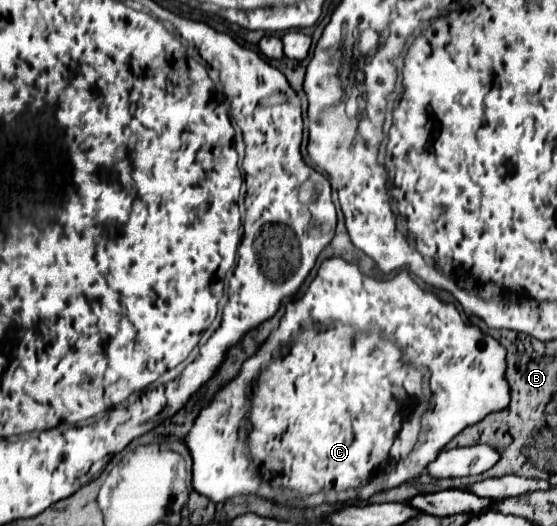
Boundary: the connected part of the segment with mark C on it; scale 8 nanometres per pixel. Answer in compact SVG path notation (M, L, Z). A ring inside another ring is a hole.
M326 258L320 264L316 278L310 282L306 292L298 300L286 304L286 312L280 318L278 328L266 338L262 346L258 346L258 350L248 360L244 360L240 374L232 382L224 384L224 388L220 388L214 394L210 404L206 404L194 418L192 428L184 436L184 444L192 456L192 486L198 494L210 498L212 502L226 502L236 496L256 494L266 500L286 504L292 500L290 492L296 492L302 498L310 496L306 502L300 502L300 506L368 500L378 492L386 492L402 486L404 482L418 480L422 474L426 474L428 464L436 460L436 456L444 450L444 446L462 428L478 424L488 414L508 408L508 404L510 404L510 386L506 380L506 348L492 336L482 334L478 326L464 322L454 304L440 300L440 296L432 290L420 288L406 270L398 272L390 280L376 280L364 276L356 264L350 264L342 258ZM378 332L390 332L390 336L404 348L406 356L416 368L428 368L430 390L434 398L426 414L424 414L426 406L418 408L418 402L412 404L412 400L422 398L420 386L416 394L410 394L404 388L404 384L418 384L416 378L418 370L414 370L404 360L402 350L392 338ZM248 394L250 394L248 418L252 428L250 434L246 436L246 442L242 442L238 438L238 428L244 418L244 406L248 402ZM420 416L424 416L424 436L422 428L418 436L410 436L408 422L418 420L422 426ZM244 444L248 448L246 452L250 460L246 454L240 452ZM406 454L410 458L404 460L400 468L384 472L384 468L398 464L402 458L406 458ZM362 486L364 490L360 492L348 490L348 488L358 490Z

